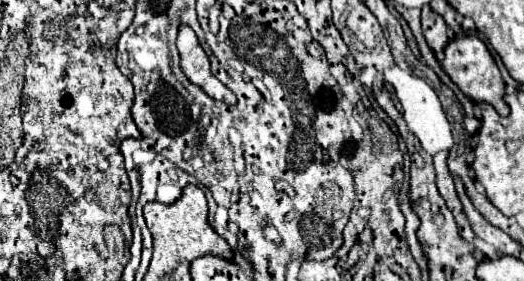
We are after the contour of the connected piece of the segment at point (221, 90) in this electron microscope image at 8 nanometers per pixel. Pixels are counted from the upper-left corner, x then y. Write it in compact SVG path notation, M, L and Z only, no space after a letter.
M181 27L181 33L177 37L177 51L181 55L181 71L193 85L201 87L211 99L237 103L235 95L211 73L209 59L189 27Z

